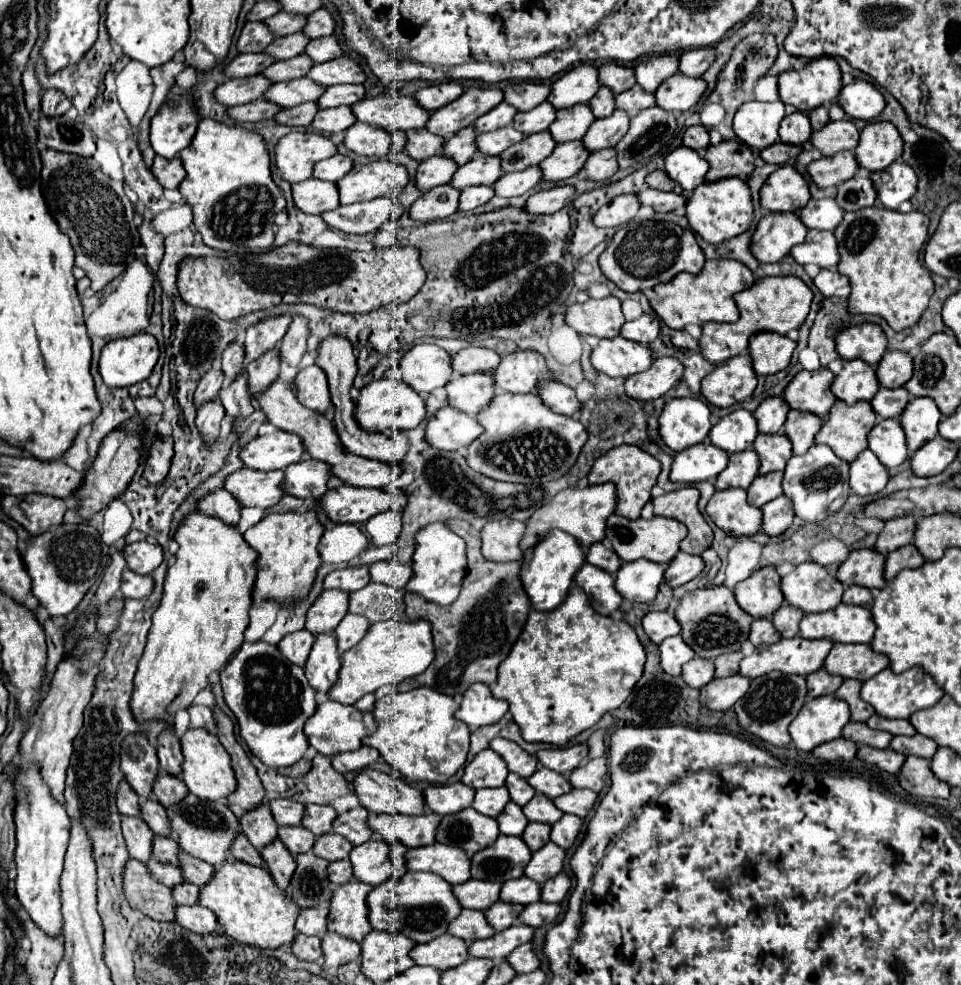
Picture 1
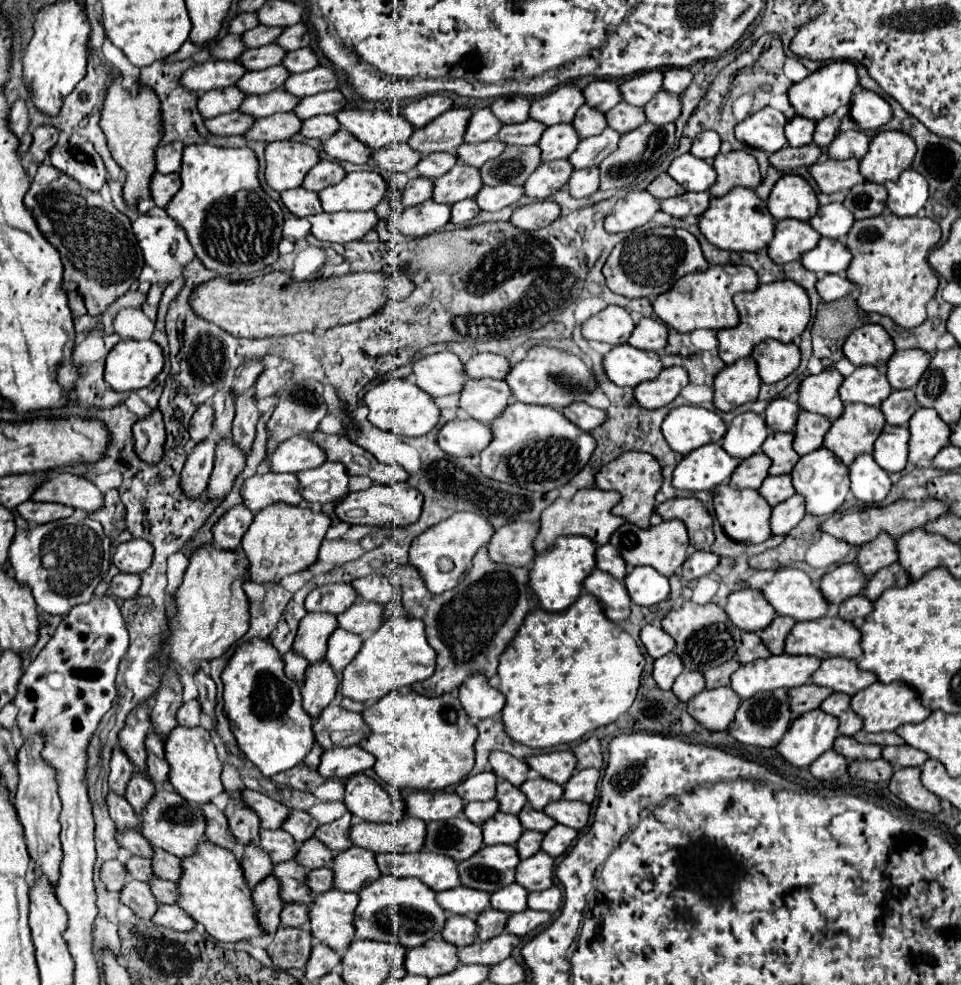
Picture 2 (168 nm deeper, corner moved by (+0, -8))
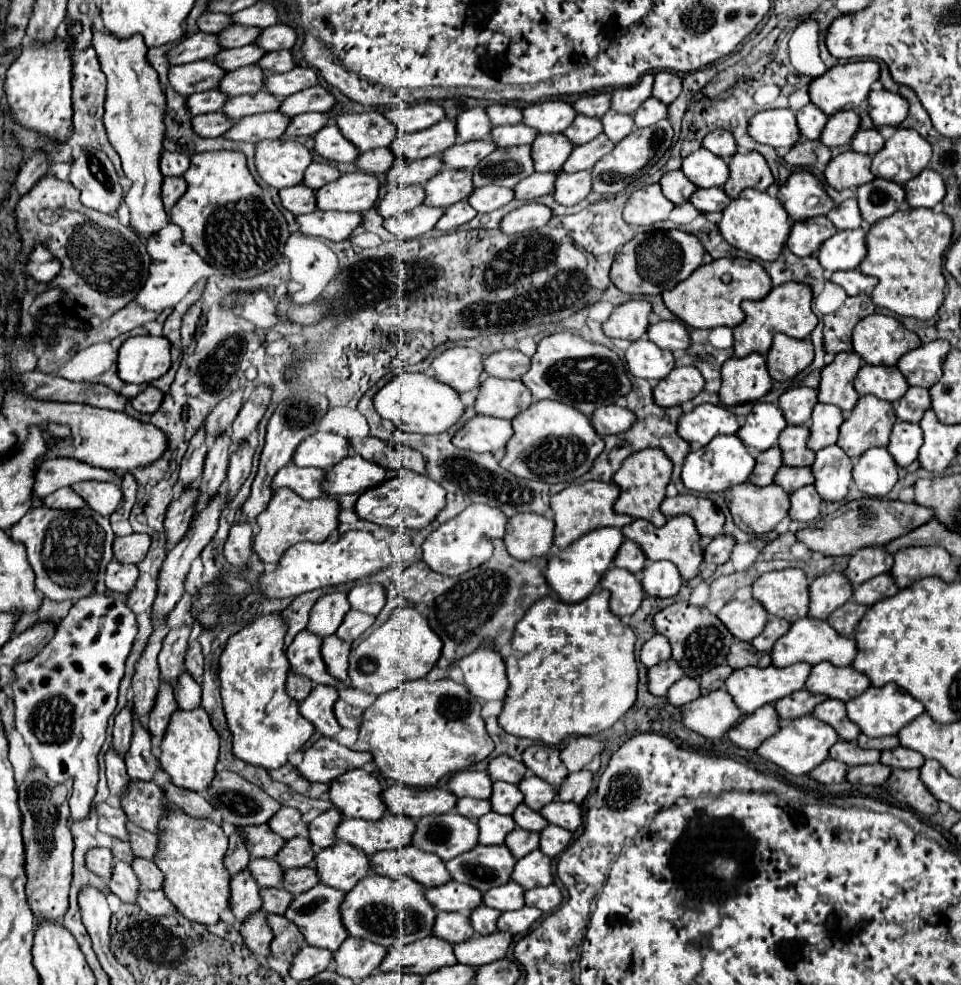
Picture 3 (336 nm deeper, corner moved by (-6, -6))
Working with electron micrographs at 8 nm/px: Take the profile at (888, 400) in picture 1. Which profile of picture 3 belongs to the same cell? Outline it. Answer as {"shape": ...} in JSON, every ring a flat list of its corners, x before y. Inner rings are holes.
{"shape":[[911,386,907,390,907,394,903,398,899,398,899,402,893,404,893,408,895,408,897,418,901,418,905,422,919,422,923,418,923,414,931,408,929,390]]}

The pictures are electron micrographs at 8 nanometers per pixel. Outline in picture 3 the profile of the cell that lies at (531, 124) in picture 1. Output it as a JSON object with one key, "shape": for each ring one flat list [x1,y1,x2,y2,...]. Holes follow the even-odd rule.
{"shape":[[497,126,491,130,491,140,499,148,519,146,519,144,531,144,537,138,535,130,527,130,527,126]]}

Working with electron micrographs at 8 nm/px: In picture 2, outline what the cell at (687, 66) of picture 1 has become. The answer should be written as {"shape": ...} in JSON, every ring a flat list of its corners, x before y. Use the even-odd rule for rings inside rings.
{"shape":[[669,68,665,70,665,80,663,80,663,90,673,92,673,94,683,94,687,86,691,84,693,74,689,68]]}

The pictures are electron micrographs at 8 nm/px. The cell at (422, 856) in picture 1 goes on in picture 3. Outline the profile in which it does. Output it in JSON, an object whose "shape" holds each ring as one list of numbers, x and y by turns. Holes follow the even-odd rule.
{"shape":[[415,846,377,852,369,858,369,866,371,872,375,874,389,878,407,876,423,884,425,888,433,888,449,882,449,874,443,860,435,858,435,854,415,850]]}

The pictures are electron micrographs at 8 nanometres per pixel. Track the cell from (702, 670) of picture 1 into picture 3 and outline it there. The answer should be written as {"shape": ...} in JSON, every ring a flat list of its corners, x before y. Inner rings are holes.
{"shape":[[683,676,681,680,677,680,677,682,669,688,669,692,667,692,667,702,669,702,671,706,683,706,683,704,699,698,699,694,701,694,701,692,699,692,699,682,693,680,693,678]]}

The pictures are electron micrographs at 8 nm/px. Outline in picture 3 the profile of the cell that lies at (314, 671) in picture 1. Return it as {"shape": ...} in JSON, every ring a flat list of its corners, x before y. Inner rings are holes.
{"shape":[[317,686,299,708,303,718,307,718,315,726,315,732,319,732,321,736,333,738,341,730,333,714,333,704,337,698,339,694,333,686]]}

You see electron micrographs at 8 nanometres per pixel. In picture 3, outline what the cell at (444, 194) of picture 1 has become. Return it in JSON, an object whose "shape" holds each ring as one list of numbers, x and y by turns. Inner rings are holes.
{"shape":[[421,204,411,212,387,218,383,222,383,226,389,232,393,232,395,236,399,236,399,240,411,240,411,238,417,238,417,236,431,232,441,216,443,216,443,210]]}

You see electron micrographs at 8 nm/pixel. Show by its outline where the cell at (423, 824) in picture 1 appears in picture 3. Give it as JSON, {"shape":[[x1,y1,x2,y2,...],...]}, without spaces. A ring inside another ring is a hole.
{"shape":[[387,812,379,820,343,820,335,836,339,842,347,842,371,856,381,850,395,850,411,844,413,832,415,820]]}

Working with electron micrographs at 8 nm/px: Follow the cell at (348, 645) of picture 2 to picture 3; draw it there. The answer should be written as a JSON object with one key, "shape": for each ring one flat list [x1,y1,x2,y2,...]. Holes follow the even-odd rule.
{"shape":[[333,634,323,638,321,642,321,658,327,666,327,672,339,680,339,682,347,682,347,668,349,668,349,652,351,646,345,642,339,642,339,638,335,638]]}

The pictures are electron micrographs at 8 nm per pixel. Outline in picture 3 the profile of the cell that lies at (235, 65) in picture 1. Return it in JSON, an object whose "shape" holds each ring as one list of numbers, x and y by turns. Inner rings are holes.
{"shape":[[199,60,193,64,171,66,167,78,175,92,189,96,195,92,217,88,219,78,223,78,223,74,225,70,221,70,213,60]]}

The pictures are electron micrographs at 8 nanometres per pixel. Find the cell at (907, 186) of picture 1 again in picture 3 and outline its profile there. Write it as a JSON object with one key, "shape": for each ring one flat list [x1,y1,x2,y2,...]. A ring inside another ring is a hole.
{"shape":[[925,168,919,176,905,184,907,204,911,208,933,208,945,196,945,182,941,174,931,168]]}

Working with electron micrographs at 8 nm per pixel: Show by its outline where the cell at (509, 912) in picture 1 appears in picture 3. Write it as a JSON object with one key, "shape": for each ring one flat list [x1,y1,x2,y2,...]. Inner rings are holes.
{"shape":[[481,904,469,914,469,920,471,920,471,926,477,934,491,934,497,930,495,922,497,922,499,914,501,914,499,910,491,910,491,908]]}

